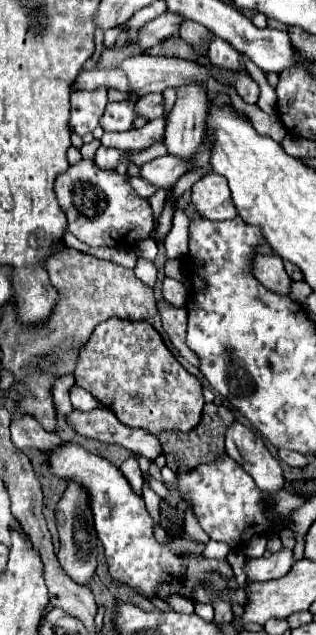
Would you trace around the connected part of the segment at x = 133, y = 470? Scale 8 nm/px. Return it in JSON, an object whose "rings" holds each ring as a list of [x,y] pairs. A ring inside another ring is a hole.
{"rings":[[[130,457],[130,459],[126,459],[126,461],[122,463],[120,469],[122,469],[124,477],[128,479],[128,483],[132,485],[132,489],[134,489],[138,495],[142,495],[144,479],[142,479],[142,471],[140,471],[140,467],[138,467],[138,461],[136,461],[134,457]]]}

